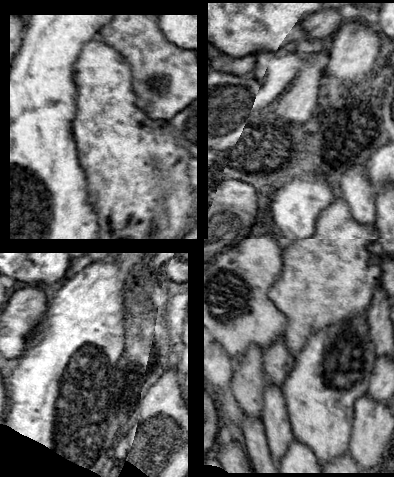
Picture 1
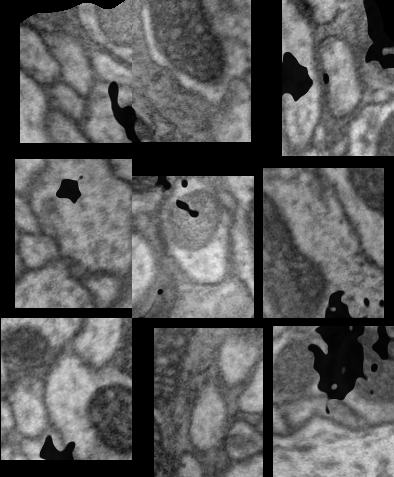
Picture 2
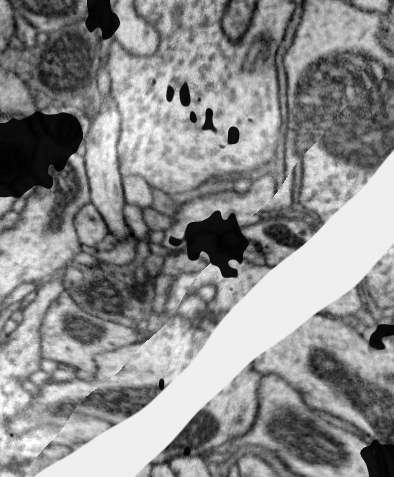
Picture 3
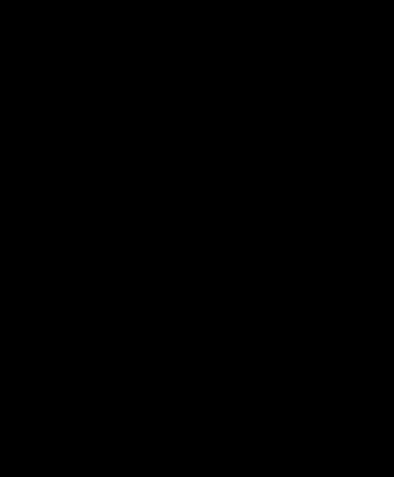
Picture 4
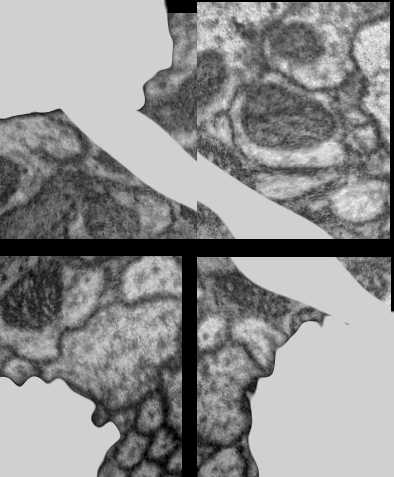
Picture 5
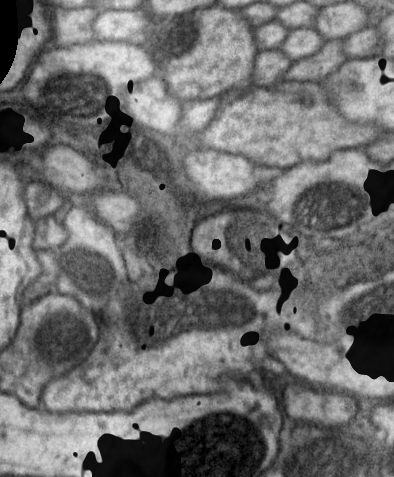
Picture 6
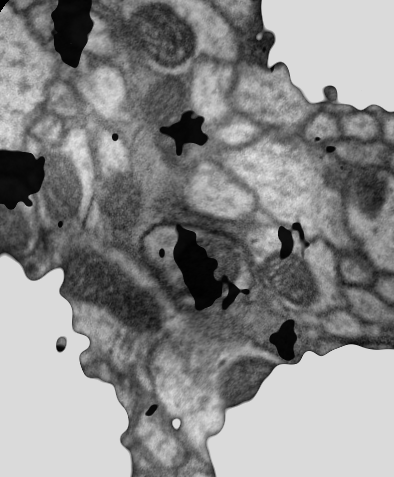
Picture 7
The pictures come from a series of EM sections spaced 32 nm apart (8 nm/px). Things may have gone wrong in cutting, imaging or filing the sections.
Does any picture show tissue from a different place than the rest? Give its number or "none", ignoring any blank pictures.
3

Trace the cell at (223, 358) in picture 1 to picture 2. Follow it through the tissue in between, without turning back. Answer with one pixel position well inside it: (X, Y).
(105, 65)

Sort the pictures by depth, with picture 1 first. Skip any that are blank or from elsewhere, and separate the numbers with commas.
1, 5, 7, 6, 2

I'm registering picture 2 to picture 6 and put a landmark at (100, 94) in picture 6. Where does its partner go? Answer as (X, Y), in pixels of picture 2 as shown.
(109, 396)

